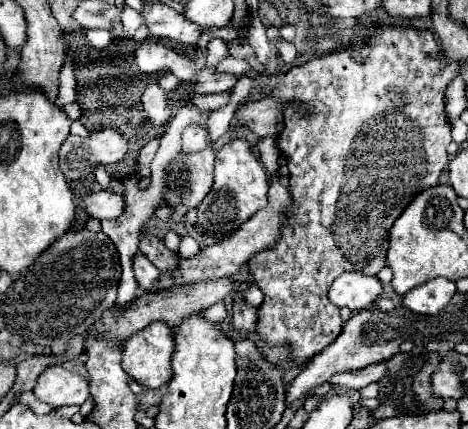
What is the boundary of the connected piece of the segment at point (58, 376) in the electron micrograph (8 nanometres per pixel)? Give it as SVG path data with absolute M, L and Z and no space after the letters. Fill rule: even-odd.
M60 365L48 367L40 375L32 393L38 401L48 403L52 409L66 405L82 405L90 397L88 381L76 373L66 371Z

